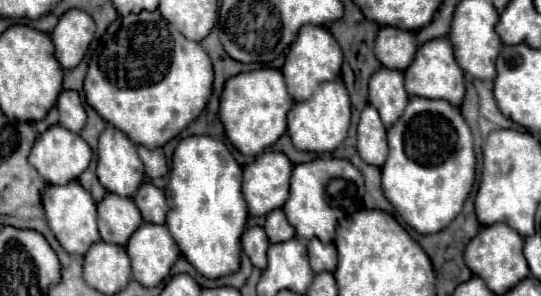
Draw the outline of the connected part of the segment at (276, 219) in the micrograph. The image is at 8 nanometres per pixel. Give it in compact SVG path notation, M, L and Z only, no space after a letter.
M275 210L275 212L267 214L265 232L267 232L267 236L273 244L275 242L287 242L287 240L295 238L295 228L287 222L287 218L281 210Z

